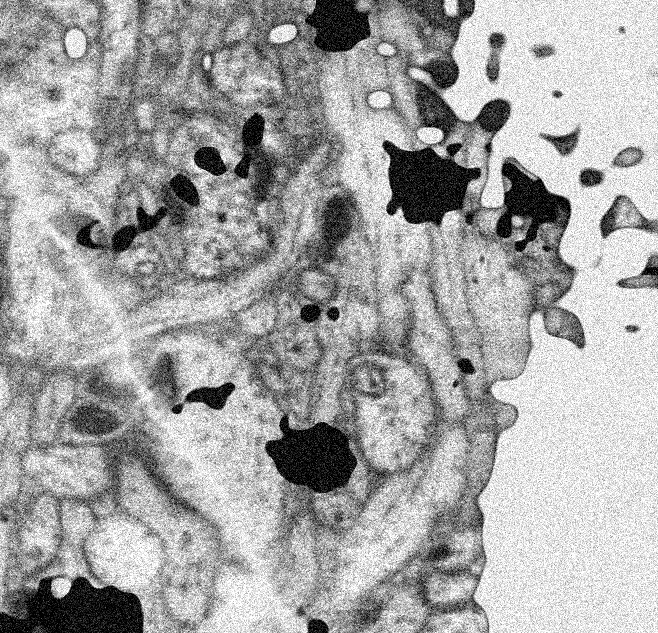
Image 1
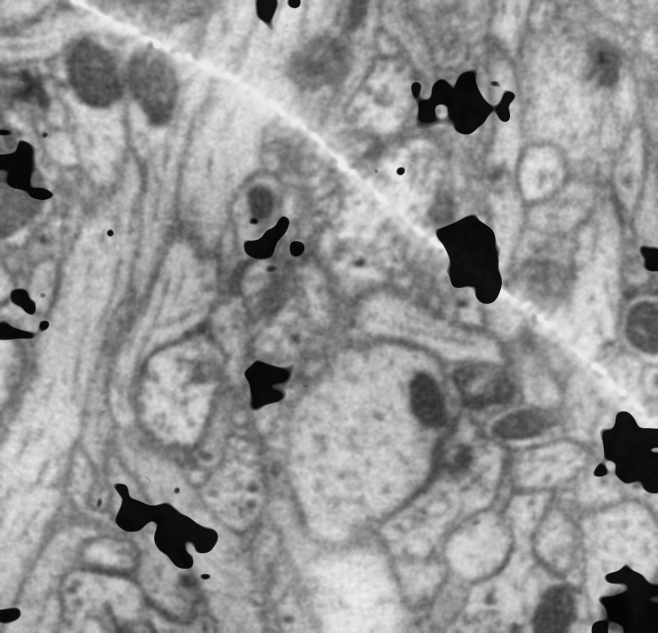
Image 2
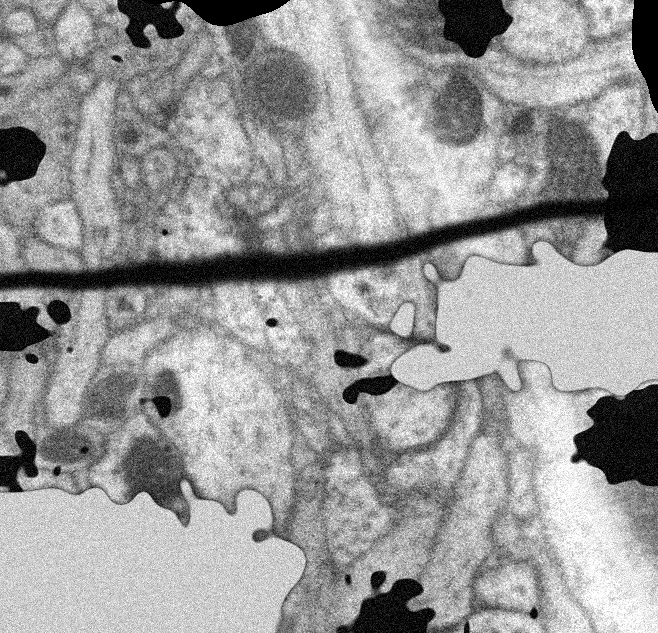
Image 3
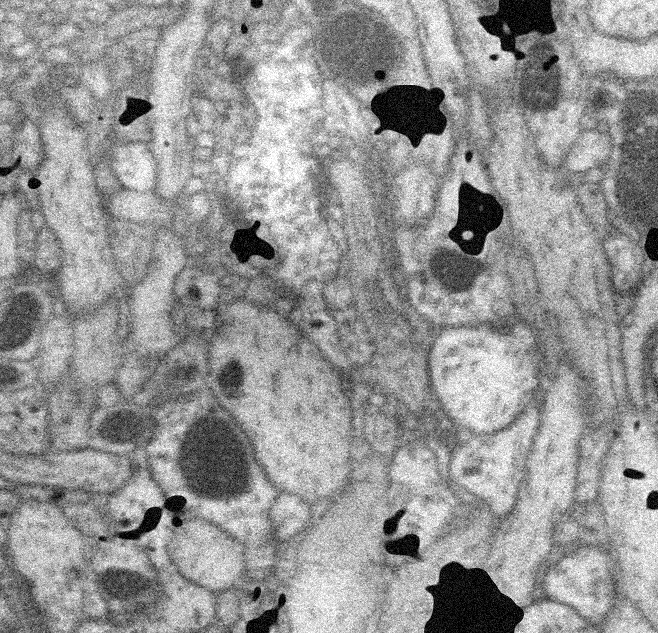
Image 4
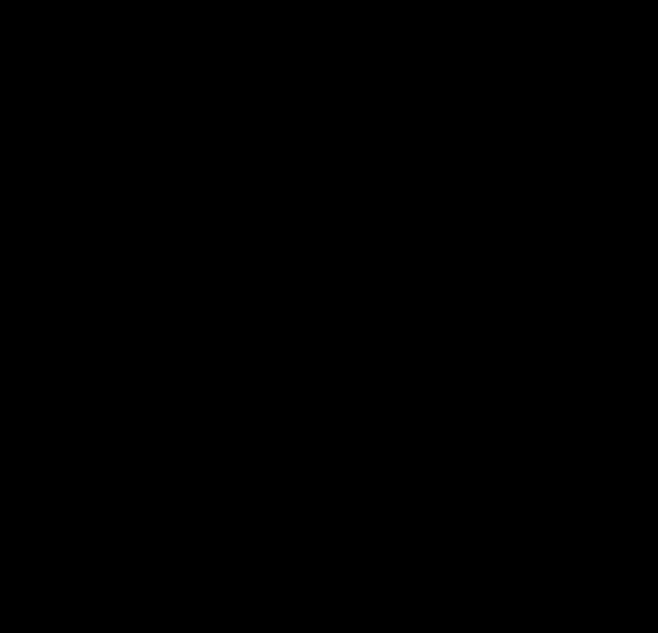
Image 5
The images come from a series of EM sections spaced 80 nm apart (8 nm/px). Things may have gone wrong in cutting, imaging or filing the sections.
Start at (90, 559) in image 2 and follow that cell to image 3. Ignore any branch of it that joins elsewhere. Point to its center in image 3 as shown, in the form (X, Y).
(513, 585)

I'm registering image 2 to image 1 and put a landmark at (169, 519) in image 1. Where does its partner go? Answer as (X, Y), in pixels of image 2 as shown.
(438, 517)

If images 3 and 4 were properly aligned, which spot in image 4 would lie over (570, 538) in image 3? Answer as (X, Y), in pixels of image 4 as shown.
(628, 535)

